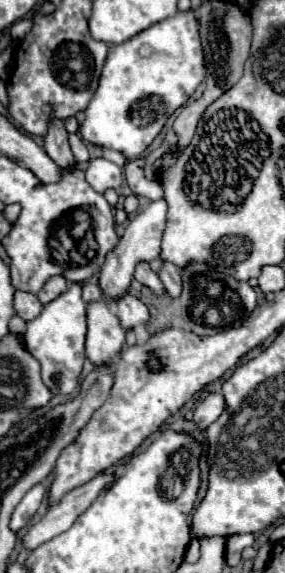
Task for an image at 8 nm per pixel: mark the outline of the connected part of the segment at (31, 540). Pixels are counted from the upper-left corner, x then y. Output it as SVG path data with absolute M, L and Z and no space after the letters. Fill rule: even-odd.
M99 474L93 480L89 480L87 484L67 492L67 496L63 496L63 500L59 504L49 506L47 514L35 526L31 526L27 530L27 534L21 540L23 548L35 550L43 542L69 530L71 524L77 520L77 516L81 512L85 512L89 508L89 504L97 498L97 494L101 490L105 490L111 482L113 482L113 474Z

